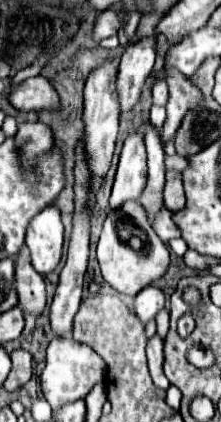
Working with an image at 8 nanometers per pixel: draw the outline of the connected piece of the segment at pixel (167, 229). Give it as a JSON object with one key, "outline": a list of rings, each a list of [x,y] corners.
{"outline":[[[164,208],[164,210],[156,216],[156,220],[152,222],[152,226],[154,226],[156,234],[158,234],[164,242],[168,242],[168,240],[172,240],[172,238],[182,238],[182,232],[178,232],[178,226],[172,222],[172,212],[170,212],[168,208]]]}

